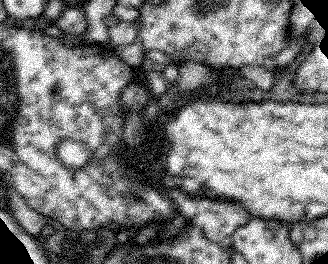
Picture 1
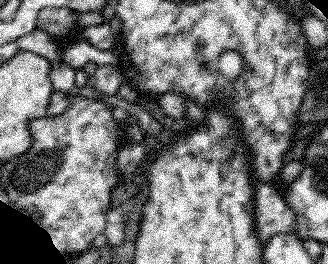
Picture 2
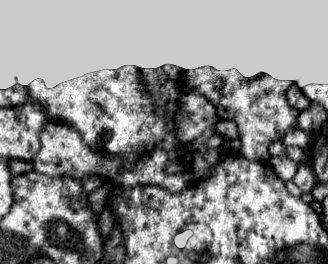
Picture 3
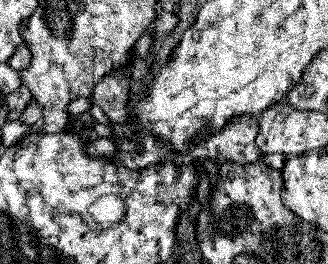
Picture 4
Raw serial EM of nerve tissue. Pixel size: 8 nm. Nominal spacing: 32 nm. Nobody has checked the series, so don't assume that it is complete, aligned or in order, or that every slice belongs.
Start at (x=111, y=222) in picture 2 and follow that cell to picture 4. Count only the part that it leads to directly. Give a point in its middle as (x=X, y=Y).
(x=164, y=24)

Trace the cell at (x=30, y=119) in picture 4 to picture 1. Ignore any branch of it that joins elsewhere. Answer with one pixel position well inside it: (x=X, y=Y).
(x=122, y=33)

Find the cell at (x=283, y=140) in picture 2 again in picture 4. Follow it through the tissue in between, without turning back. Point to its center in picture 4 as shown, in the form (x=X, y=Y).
(x=22, y=227)

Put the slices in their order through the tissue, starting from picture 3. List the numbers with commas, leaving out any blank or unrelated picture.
3, 4, 1, 2

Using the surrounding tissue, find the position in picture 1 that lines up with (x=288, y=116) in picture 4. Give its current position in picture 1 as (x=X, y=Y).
(x=280, y=237)

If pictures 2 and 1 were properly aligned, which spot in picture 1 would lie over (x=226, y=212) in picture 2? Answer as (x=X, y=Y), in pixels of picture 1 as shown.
(x=216, y=176)

